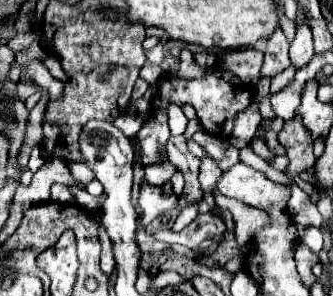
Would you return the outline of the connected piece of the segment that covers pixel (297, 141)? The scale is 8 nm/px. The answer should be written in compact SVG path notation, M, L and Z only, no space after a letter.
M293 118L289 124L285 124L279 132L279 142L285 146L289 156L289 168L285 170L289 178L311 170L311 164L315 164L313 140L309 140L309 132L301 128L301 120Z

